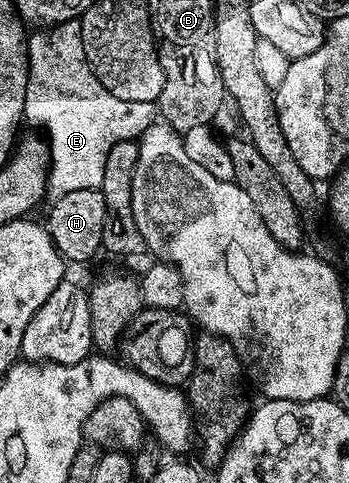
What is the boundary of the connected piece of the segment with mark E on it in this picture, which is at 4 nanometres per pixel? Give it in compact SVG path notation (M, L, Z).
M79 19L72 21L64 21L58 26L53 27L49 32L42 30L35 31L34 34L27 39L27 66L28 72L28 84L25 85L25 108L23 110L23 117L25 121L29 121L32 125L38 128L44 128L46 131L46 139L50 144L50 174L47 182L47 189L51 197L58 197L60 195L66 195L68 192L79 191L80 188L88 188L89 190L99 189L104 178L104 163L108 158L108 152L120 142L133 141L139 139L143 132L148 127L155 125L157 118L159 117L157 103L152 101L124 101L114 96L112 92L104 88L100 84L100 80L96 78L96 74L92 72L91 66L88 64L87 53L84 52L83 38L82 38L82 23Z

